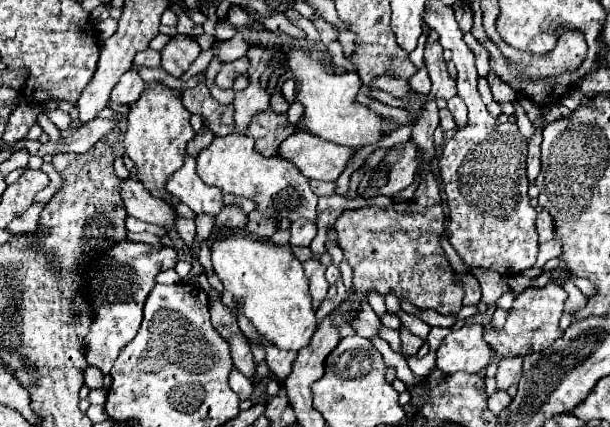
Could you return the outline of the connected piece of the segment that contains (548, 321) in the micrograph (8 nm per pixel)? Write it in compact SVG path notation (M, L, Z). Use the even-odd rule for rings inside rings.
M547 283L541 289L525 289L521 295L515 297L505 327L501 329L485 327L485 341L499 357L515 357L547 349L549 345L553 345L555 339L563 335L563 331L559 329L559 319L563 315L565 299L567 293L557 283Z

